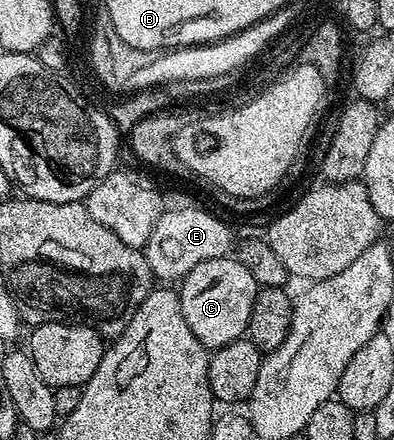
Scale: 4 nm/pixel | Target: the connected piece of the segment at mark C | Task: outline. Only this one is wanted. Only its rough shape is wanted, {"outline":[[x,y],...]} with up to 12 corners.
{"outline":[[236,257],[180,280],[183,317],[204,347],[248,332],[255,277]]}

